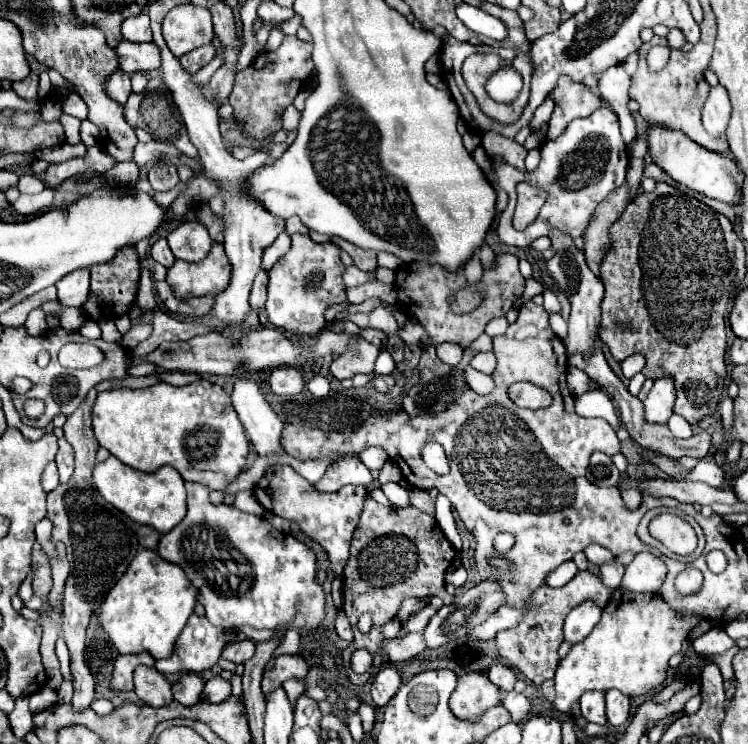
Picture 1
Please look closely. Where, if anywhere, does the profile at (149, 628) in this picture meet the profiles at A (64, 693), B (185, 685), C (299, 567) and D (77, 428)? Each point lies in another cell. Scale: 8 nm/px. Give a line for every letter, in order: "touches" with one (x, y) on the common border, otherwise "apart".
A: apart
B: apart
C: touches (183, 573)
D: touches (115, 583)

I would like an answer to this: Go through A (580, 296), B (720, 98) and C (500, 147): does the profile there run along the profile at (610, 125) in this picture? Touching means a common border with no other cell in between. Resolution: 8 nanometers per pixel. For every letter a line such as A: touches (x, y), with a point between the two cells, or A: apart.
A: touches (562, 234)
B: apart
C: touches (509, 164)

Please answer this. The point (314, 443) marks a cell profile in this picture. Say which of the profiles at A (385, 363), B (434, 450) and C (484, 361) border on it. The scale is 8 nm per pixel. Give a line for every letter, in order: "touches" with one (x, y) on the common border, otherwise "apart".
A: apart
B: touches (445, 457)
C: touches (494, 362)

